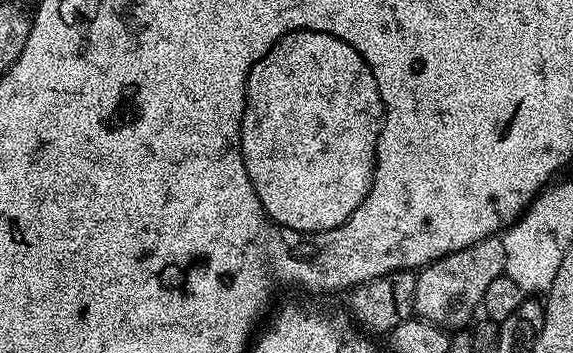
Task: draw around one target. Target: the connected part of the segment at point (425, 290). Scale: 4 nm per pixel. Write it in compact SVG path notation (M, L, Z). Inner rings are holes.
M495 235L472 243L460 251L452 251L436 259L431 265L417 270L414 279L413 312L423 321L431 321L444 330L465 330L479 312L488 283L503 276L504 271L504 243L501 236Z

